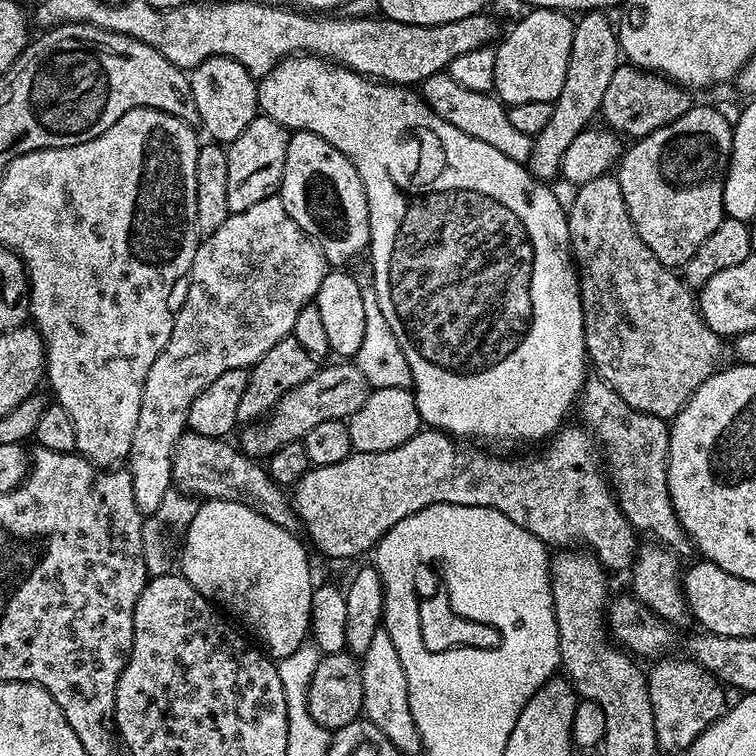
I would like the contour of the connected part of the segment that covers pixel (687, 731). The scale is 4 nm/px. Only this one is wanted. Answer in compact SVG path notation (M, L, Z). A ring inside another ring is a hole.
M664 660L653 672L647 673L656 743L664 750L689 748L715 720L720 719L726 708L725 693L717 694L714 691L714 686L718 682L716 677L697 663L688 662L678 660L666 663Z

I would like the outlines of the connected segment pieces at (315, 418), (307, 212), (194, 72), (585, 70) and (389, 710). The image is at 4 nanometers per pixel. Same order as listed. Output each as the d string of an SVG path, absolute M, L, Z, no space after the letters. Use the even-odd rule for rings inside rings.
M329 363L324 366L329 368L321 367L316 375L311 376L302 386L285 394L263 422L257 422L243 429L242 448L249 457L267 458L279 448L303 441L304 435L322 422L344 420L352 416L368 401L370 393L368 379L358 371L355 363L336 363L340 364Z
M293 131L288 137L288 149L285 152L284 173L280 179L278 195L286 206L286 214L298 222L306 235L320 245L325 260L329 265L340 266L347 256L369 247L368 243L368 199L356 167L341 154L337 148L330 146L318 134L313 132Z
M216 57L204 60L197 68L191 69L190 83L192 93L194 94L194 102L196 109L200 115L199 123L204 124L204 128L209 132L211 139L216 142L231 142L242 134L242 130L246 130L246 126L250 126L250 122L255 120L258 115L258 105L256 102L257 83L249 75L248 71L240 64L226 57Z
M593 10L583 13L573 25L575 30L574 38L571 39L570 62L567 63L566 82L563 83L562 93L553 103L551 120L535 137L532 156L528 161L530 171L536 179L550 180L559 171L561 158L572 144L576 136L587 129L586 125L594 116L601 111L601 106L610 82L620 66L619 37L617 36L613 21L608 20L607 13L600 10Z
M381 630L374 634L374 642L370 642L366 654L360 660L360 669L364 699L363 715L367 723L375 731L377 728L394 747L401 748L404 752L419 753L422 745L408 706L408 683L402 670L401 659L398 658L398 650L394 650L394 642L390 642L388 632Z

